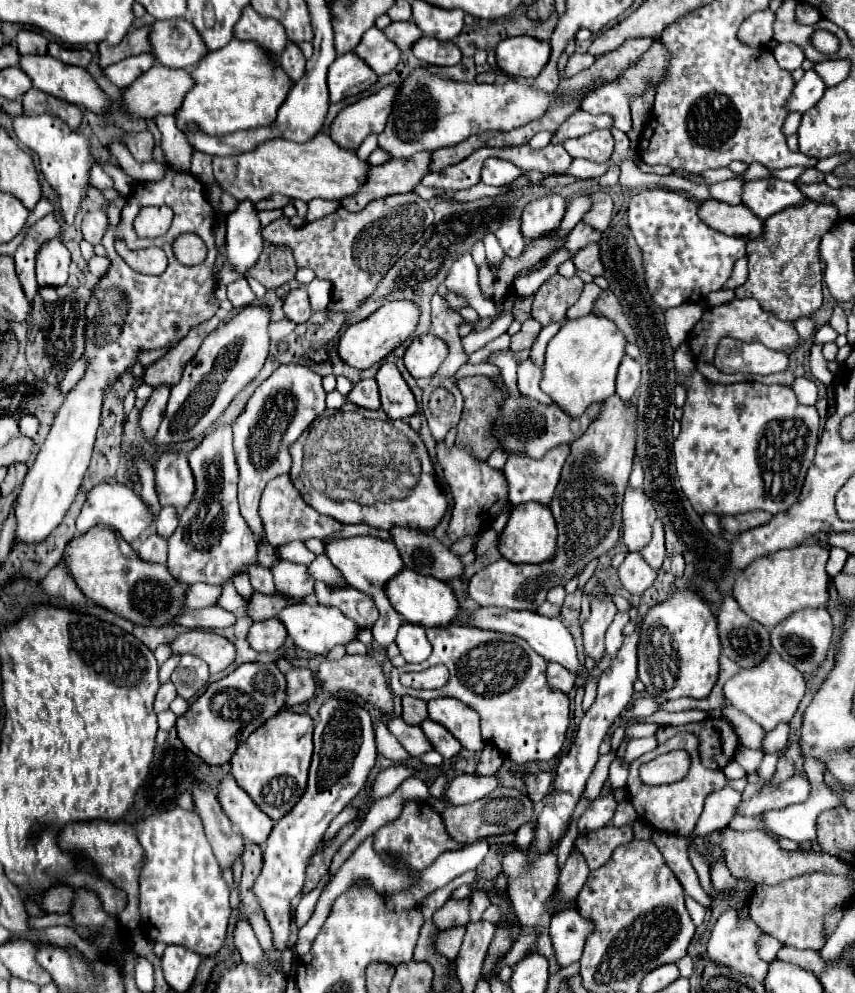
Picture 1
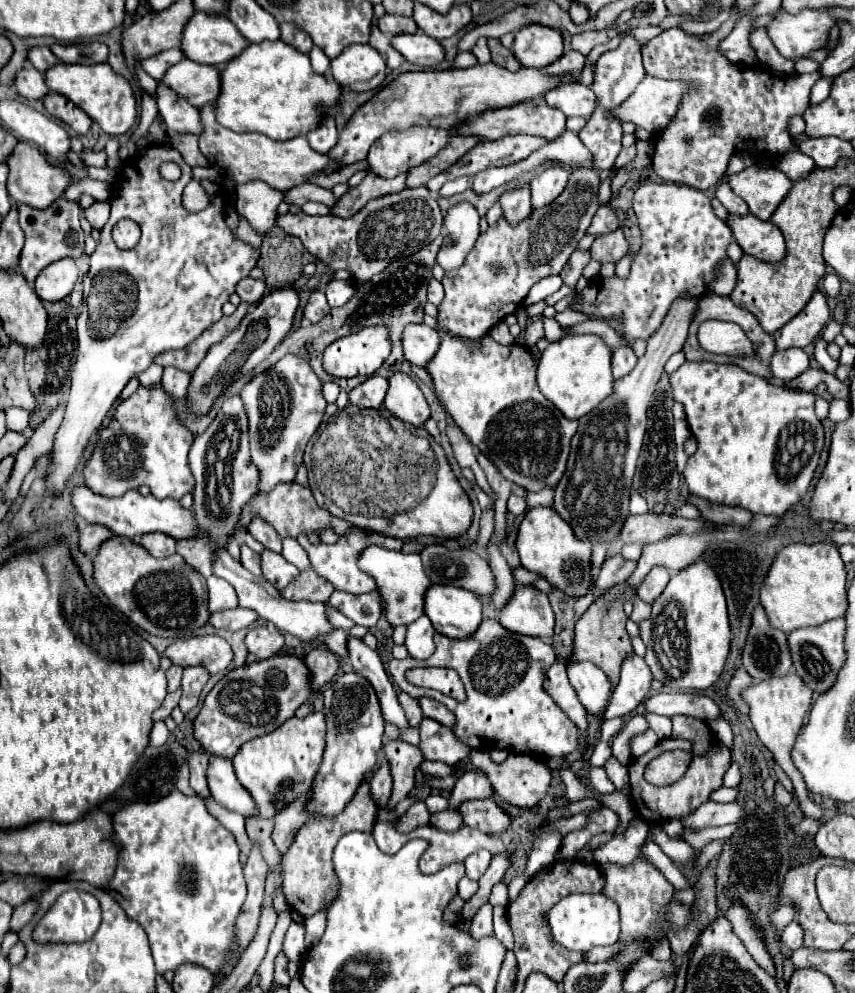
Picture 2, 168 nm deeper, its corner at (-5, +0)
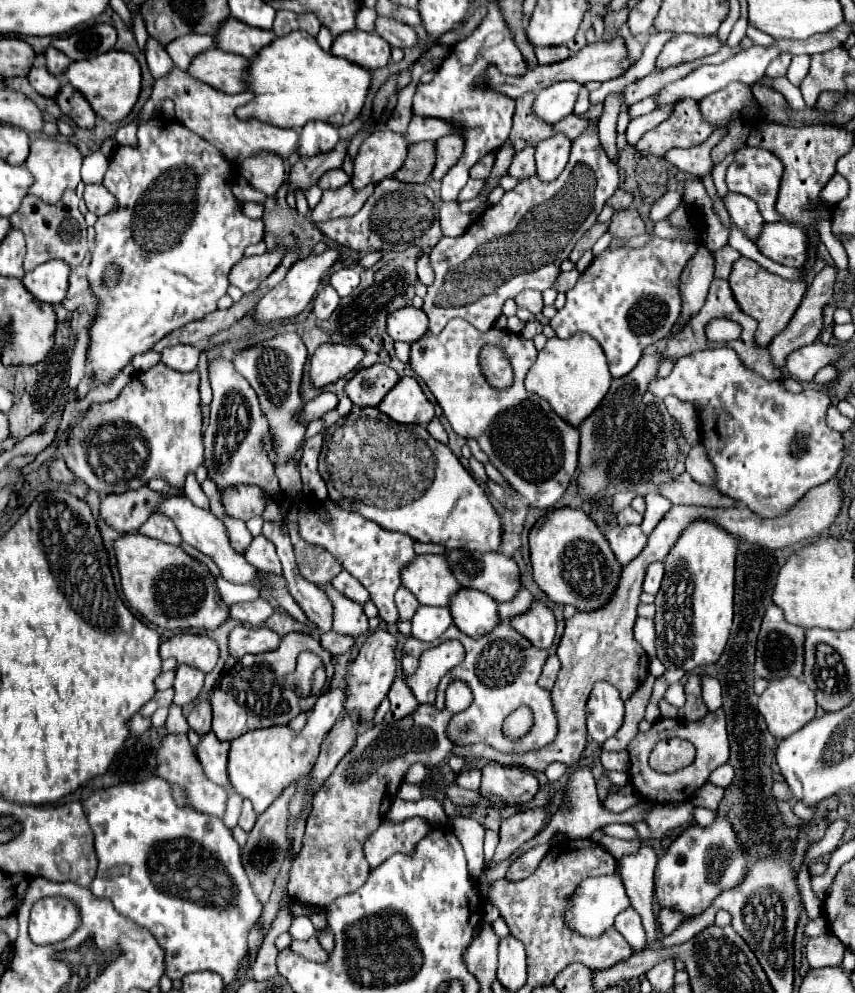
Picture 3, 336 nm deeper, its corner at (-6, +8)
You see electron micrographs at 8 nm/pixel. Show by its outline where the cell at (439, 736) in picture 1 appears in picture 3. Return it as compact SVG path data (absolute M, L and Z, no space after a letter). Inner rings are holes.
M453 679L450 683L443 711L435 705L419 705L413 715L401 721L379 723L357 735L355 747L339 761L337 769L313 797L303 847L289 875L287 893L291 901L325 907L337 897L357 891L367 881L369 865L363 855L363 843L387 815L405 771L417 761L435 767L443 763L455 747L447 737L449 719L469 707L473 697L465 681Z

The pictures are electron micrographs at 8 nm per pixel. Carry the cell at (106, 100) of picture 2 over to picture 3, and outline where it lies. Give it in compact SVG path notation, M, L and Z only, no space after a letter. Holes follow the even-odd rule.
M109 51L85 61L73 61L63 77L89 101L99 117L107 123L121 123L137 103L141 91L141 69L133 55L121 51Z

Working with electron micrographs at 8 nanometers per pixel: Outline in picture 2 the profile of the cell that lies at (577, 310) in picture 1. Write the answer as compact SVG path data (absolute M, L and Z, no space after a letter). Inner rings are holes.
M551 318L543 319L545 337L550 342L557 342L563 336L562 326L555 320Z

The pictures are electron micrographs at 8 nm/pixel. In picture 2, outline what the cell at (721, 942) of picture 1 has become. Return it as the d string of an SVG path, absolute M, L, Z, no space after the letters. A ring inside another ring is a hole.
M784 903L782 907L778 907L774 913L772 913L772 923L776 925L778 931L782 931L790 921L796 919L796 909L792 909L792 905Z

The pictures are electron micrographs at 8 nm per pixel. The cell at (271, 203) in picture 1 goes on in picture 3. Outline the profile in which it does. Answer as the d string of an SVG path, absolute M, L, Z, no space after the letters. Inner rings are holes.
M333 169L329 173L325 173L319 181L317 181L317 187L321 187L323 191L325 189L339 189L341 185L345 185L349 181L347 173L343 169Z

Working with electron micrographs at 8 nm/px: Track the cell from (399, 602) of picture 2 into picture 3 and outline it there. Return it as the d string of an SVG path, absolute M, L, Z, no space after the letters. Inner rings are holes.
M415 555L401 569L401 585L415 595L421 605L445 607L453 591L461 585L449 573L443 555Z

